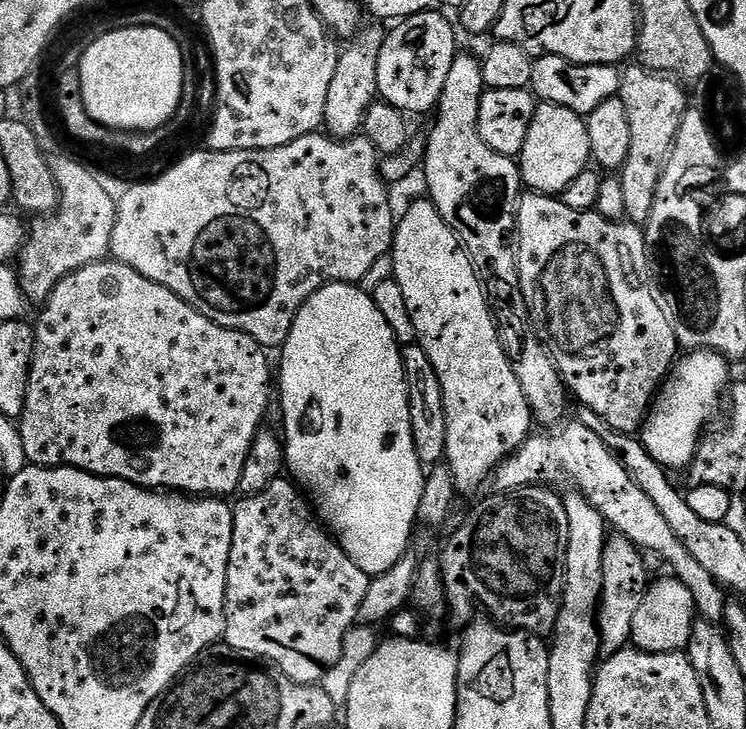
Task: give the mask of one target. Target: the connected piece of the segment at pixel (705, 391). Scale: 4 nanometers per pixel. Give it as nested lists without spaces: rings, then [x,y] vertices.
[[[692,350],[681,355],[672,366],[660,391],[656,393],[648,416],[644,419],[638,438],[646,446],[650,458],[654,458],[666,470],[687,469],[696,457],[700,437],[709,427],[708,420],[716,416],[720,399],[725,399],[730,388],[728,380],[729,361],[719,352]]]

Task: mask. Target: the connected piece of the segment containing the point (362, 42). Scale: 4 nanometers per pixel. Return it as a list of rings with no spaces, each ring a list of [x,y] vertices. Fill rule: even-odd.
[[[361,27],[355,36],[343,45],[338,66],[334,69],[334,78],[330,90],[326,93],[326,114],[323,127],[327,135],[336,140],[349,140],[364,127],[364,116],[371,104],[378,100],[378,54],[382,50],[385,29]]]

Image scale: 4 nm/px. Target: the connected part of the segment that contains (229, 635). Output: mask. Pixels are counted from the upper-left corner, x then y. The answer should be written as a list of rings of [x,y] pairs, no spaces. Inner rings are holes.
[[[278,478],[253,496],[244,496],[240,501],[235,501],[232,517],[234,518],[234,534],[230,546],[230,562],[226,570],[226,594],[224,595],[224,634],[223,643],[234,646],[234,650],[242,650],[254,654],[259,659],[275,666],[282,674],[286,674],[295,684],[319,685],[329,668],[334,667],[342,656],[343,640],[357,623],[362,598],[366,598],[366,590],[370,583],[370,577],[354,562],[350,562],[340,545],[330,535],[327,527],[321,524],[311,503],[306,499],[305,493],[291,479]]]

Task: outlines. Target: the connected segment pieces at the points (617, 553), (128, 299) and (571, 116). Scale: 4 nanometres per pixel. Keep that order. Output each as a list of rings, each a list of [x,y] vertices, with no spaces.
[[[612,534],[604,541],[598,623],[600,625],[600,651],[605,657],[610,657],[615,652],[629,647],[634,614],[638,614],[638,606],[650,583],[650,575],[648,576],[648,568],[644,565],[644,559],[646,559],[645,553],[626,536]]]
[[[105,258],[105,259],[102,259],[102,260],[99,260],[99,261],[98,261],[98,263],[96,263],[96,264],[91,264],[91,265],[90,265],[90,266],[82,266],[82,270],[78,270],[78,271],[77,271],[77,272],[75,272],[75,273],[74,273],[74,274],[70,274],[70,275],[69,275],[69,276],[67,276],[67,277],[66,277],[66,278],[62,278],[62,282],[58,282],[58,286],[54,286],[54,290],[53,290],[53,291],[52,291],[52,293],[51,293],[51,294],[50,294],[50,295],[49,295],[49,296],[48,296],[48,299],[47,299],[47,300],[45,300],[45,301],[44,301],[44,303],[43,303],[43,305],[42,305],[42,307],[41,307],[41,308],[40,308],[40,309],[39,309],[39,312],[40,312],[40,317],[38,317],[38,318],[37,318],[37,320],[34,320],[34,327],[35,327],[35,329],[36,329],[36,341],[35,341],[35,342],[34,342],[34,354],[33,354],[33,355],[32,355],[32,365],[31,365],[31,366],[30,366],[30,378],[29,378],[29,379],[28,379],[28,385],[27,385],[27,386],[26,386],[26,404],[25,404],[25,406],[24,406],[24,412],[23,412],[23,414],[21,414],[21,415],[20,415],[20,418],[19,418],[19,421],[18,421],[18,427],[19,427],[19,430],[20,430],[20,434],[21,434],[21,438],[22,438],[22,444],[23,444],[23,446],[24,446],[24,447],[25,447],[25,458],[26,458],[26,460],[27,460],[27,463],[28,463],[28,464],[29,464],[29,465],[32,465],[32,466],[39,466],[39,467],[42,467],[42,468],[63,468],[63,467],[66,467],[66,468],[77,468],[77,469],[78,469],[78,470],[82,470],[82,471],[83,471],[83,472],[89,472],[89,473],[90,473],[90,474],[94,474],[94,475],[95,475],[95,476],[109,476],[109,477],[110,477],[110,478],[118,478],[118,479],[119,479],[119,480],[125,480],[125,481],[126,481],[126,482],[130,482],[130,483],[131,483],[131,484],[137,484],[137,485],[138,485],[138,487],[139,487],[139,488],[150,488],[150,489],[153,489],[153,490],[167,490],[167,491],[168,491],[168,492],[169,492],[169,493],[172,493],[172,494],[187,494],[187,495],[189,495],[189,496],[214,496],[214,497],[217,497],[217,498],[228,498],[228,497],[231,497],[231,495],[230,495],[230,494],[231,494],[231,492],[232,492],[232,491],[233,491],[233,492],[234,492],[234,493],[235,493],[235,492],[236,492],[236,491],[237,491],[237,489],[239,489],[239,486],[240,486],[240,479],[241,479],[241,478],[242,478],[242,470],[243,470],[243,469],[244,469],[244,467],[245,467],[245,466],[246,466],[246,458],[247,458],[247,457],[248,457],[248,455],[249,455],[249,454],[250,454],[250,446],[251,446],[251,445],[252,445],[252,443],[253,443],[253,442],[254,442],[254,438],[255,438],[255,437],[256,437],[256,436],[257,436],[257,434],[259,434],[259,433],[260,433],[260,431],[262,431],[262,425],[263,425],[263,424],[260,424],[260,423],[262,423],[262,422],[263,422],[263,420],[264,420],[264,415],[266,415],[266,414],[267,414],[267,412],[268,412],[268,395],[270,395],[270,394],[271,394],[271,392],[272,392],[272,395],[273,395],[273,392],[274,392],[274,368],[273,368],[273,365],[272,365],[272,368],[271,368],[271,366],[270,366],[270,365],[268,365],[268,356],[269,356],[269,353],[268,353],[268,352],[267,352],[267,351],[266,351],[266,350],[265,350],[265,349],[264,349],[264,348],[263,348],[263,346],[261,346],[261,344],[259,344],[259,343],[258,343],[258,341],[256,341],[256,340],[255,340],[255,339],[254,339],[254,338],[250,338],[250,337],[249,337],[249,336],[247,336],[247,335],[246,335],[246,334],[242,334],[242,333],[241,333],[241,332],[239,332],[239,331],[238,331],[238,330],[230,330],[230,329],[229,329],[229,328],[223,328],[223,327],[222,327],[222,326],[218,326],[218,325],[217,325],[217,324],[216,324],[216,323],[215,323],[215,322],[213,322],[213,321],[212,321],[212,320],[211,320],[211,319],[210,319],[210,318],[206,318],[206,317],[205,317],[205,316],[203,316],[203,315],[202,315],[202,314],[201,314],[201,312],[199,312],[199,311],[198,311],[198,310],[194,310],[194,306],[190,306],[190,305],[189,305],[189,304],[187,304],[187,302],[185,302],[185,301],[184,301],[184,300],[183,300],[183,299],[182,299],[182,298],[178,298],[178,294],[174,294],[174,293],[173,293],[173,292],[171,292],[171,291],[170,291],[170,290],[166,290],[166,286],[158,286],[158,282],[150,282],[150,278],[142,278],[142,274],[138,274],[138,270],[130,270],[130,266],[126,266],[126,265],[125,265],[125,264],[120,264],[120,263],[118,263],[118,262],[117,262],[117,261],[116,261],[116,260],[114,260],[114,259],[111,259],[111,258]]]
[[[537,103],[534,122],[530,122],[530,131],[526,133],[526,146],[522,146],[518,157],[523,187],[543,192],[546,196],[556,196],[590,166],[591,160],[587,119],[566,106]]]

